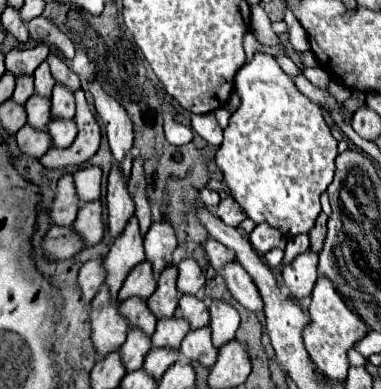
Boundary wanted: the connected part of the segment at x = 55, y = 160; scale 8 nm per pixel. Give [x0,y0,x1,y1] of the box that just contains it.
[41,89,101,169]

